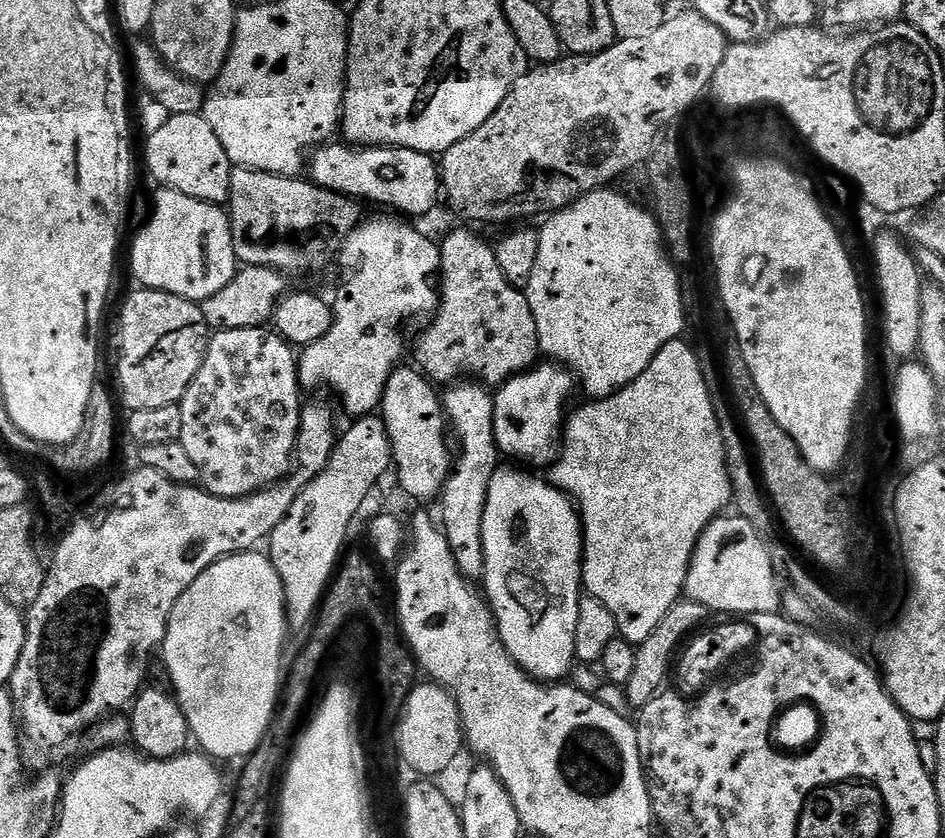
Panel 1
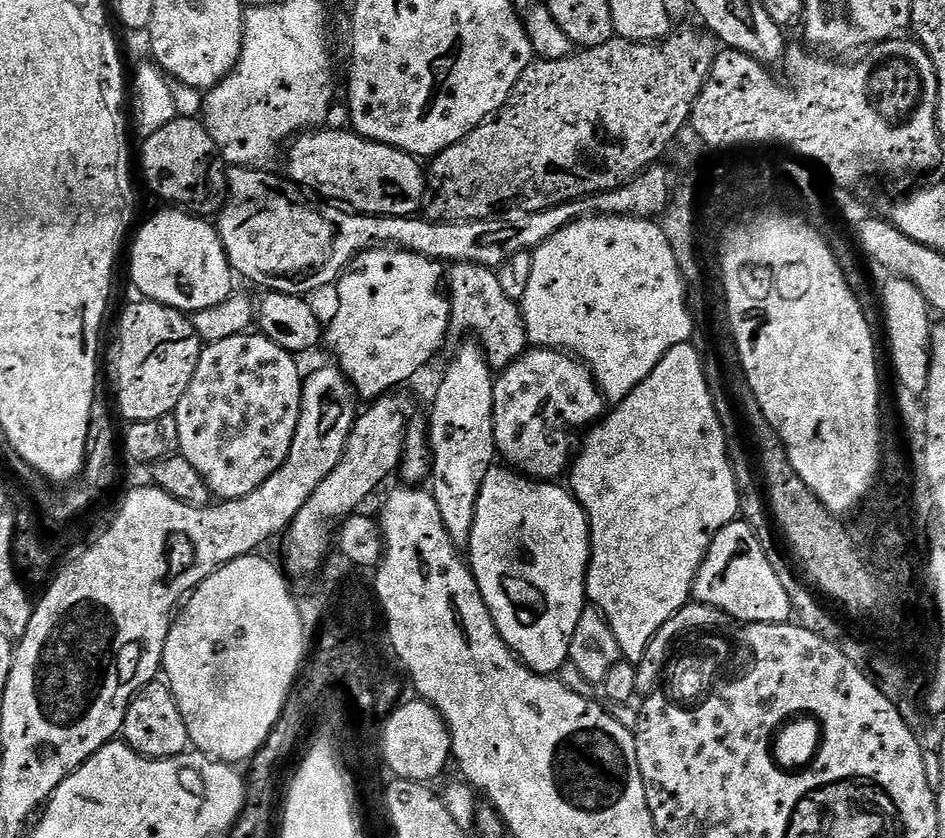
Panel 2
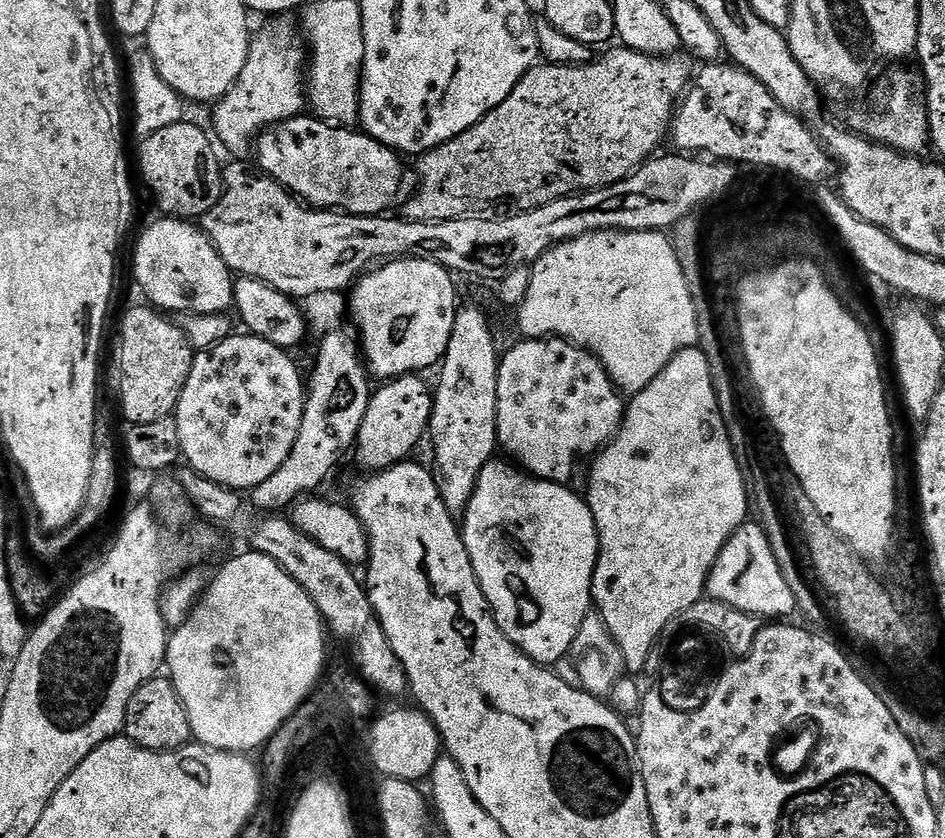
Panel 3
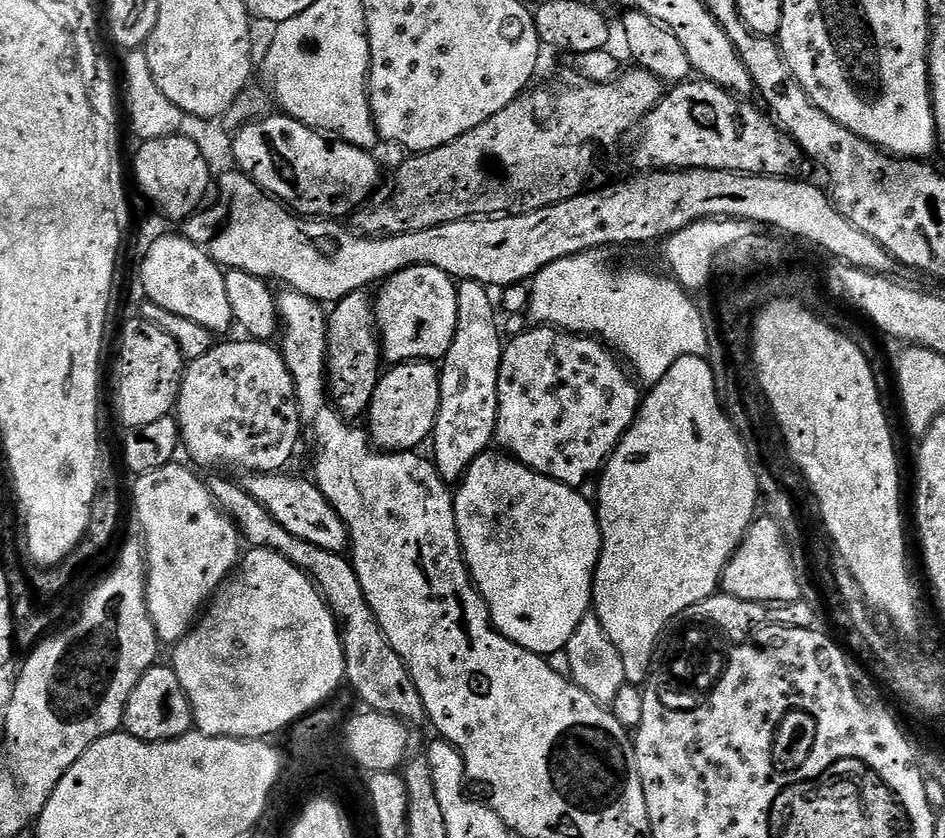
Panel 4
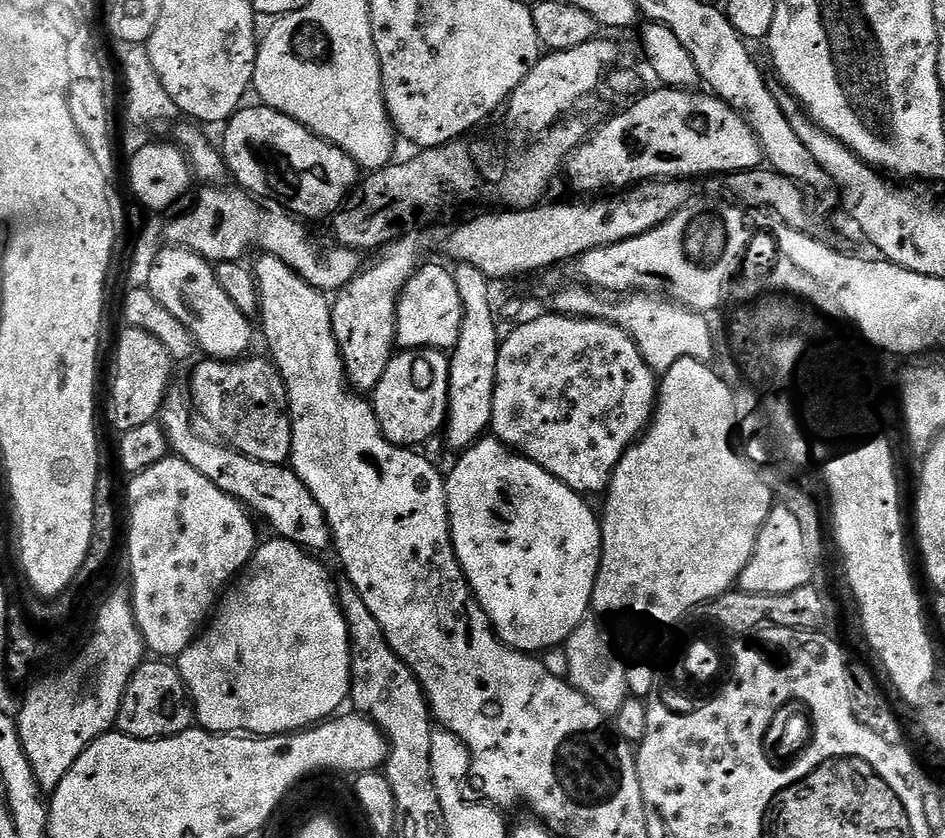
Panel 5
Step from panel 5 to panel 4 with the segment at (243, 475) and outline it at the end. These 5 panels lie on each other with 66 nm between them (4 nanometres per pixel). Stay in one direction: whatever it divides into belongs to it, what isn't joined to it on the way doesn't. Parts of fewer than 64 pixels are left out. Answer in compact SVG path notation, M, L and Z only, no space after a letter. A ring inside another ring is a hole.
M253 472L243 477L242 483L244 489L250 493L258 502L262 502L262 506L266 506L266 510L270 510L270 514L274 514L274 518L278 522L278 526L283 526L285 530L290 530L290 534L294 534L294 538L302 538L302 542L311 542L313 546L322 546L322 550L330 550L331 552L339 552L341 554L347 553L350 548L350 541L348 538L348 526L342 522L342 518L337 512L333 510L328 504L328 499L322 494L322 490L311 479L303 480L300 476L284 476L288 474L281 474L280 472Z

